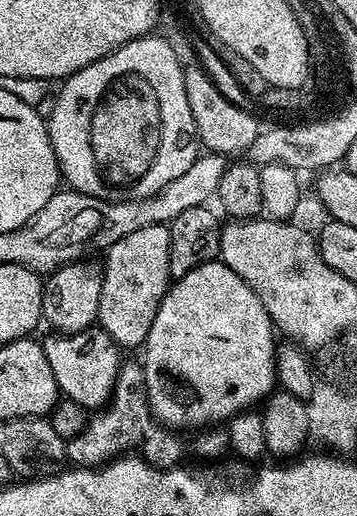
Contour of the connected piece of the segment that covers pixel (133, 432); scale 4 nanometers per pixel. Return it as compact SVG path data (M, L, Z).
M124 362L120 366L115 388L107 400L106 407L88 418L85 429L81 429L77 437L66 440L65 455L74 466L98 469L111 460L120 458L124 453L138 452L147 463L161 468L182 464L183 451L204 451L211 461L222 460L222 455L228 454L228 432L222 426L212 425L206 429L196 430L192 434L195 435L192 439L182 439L179 435L182 434L164 427L152 415L147 391L143 388L142 366L138 362Z

